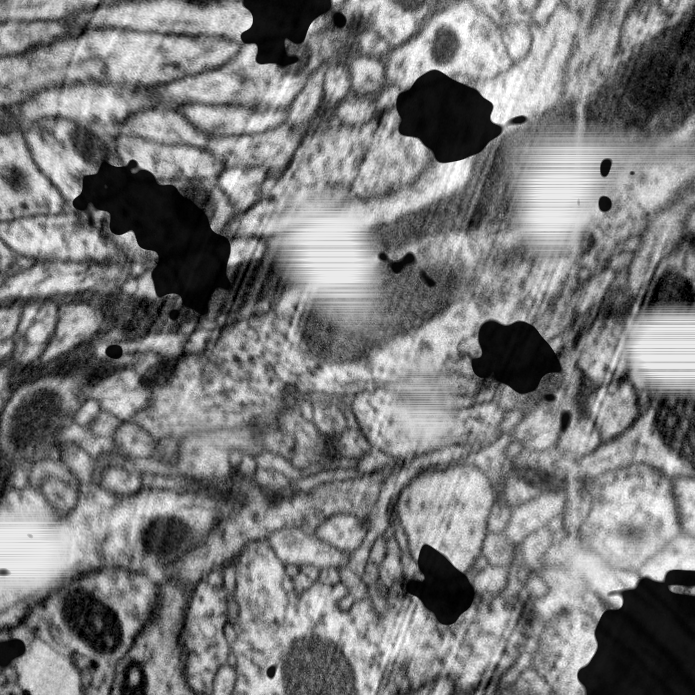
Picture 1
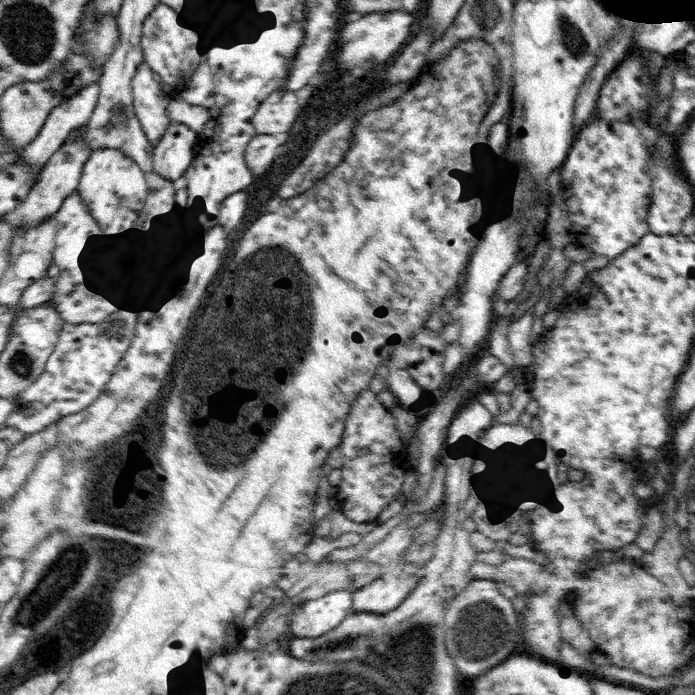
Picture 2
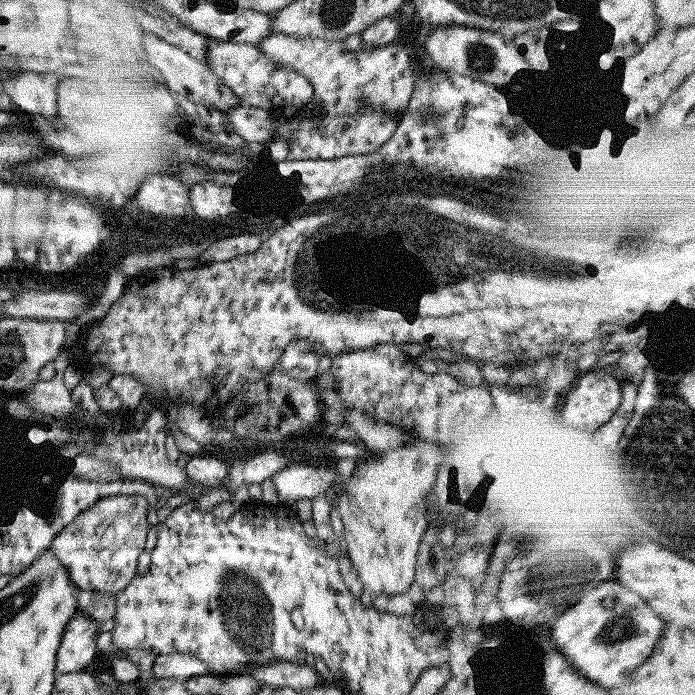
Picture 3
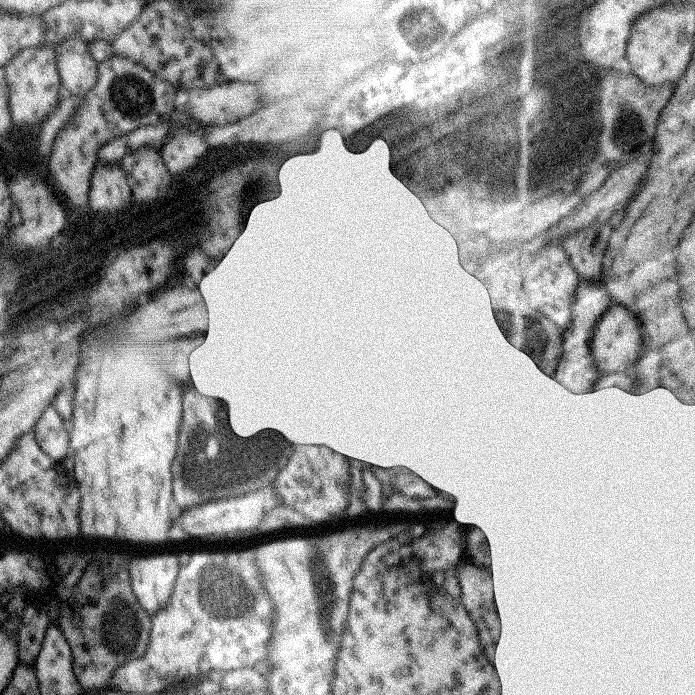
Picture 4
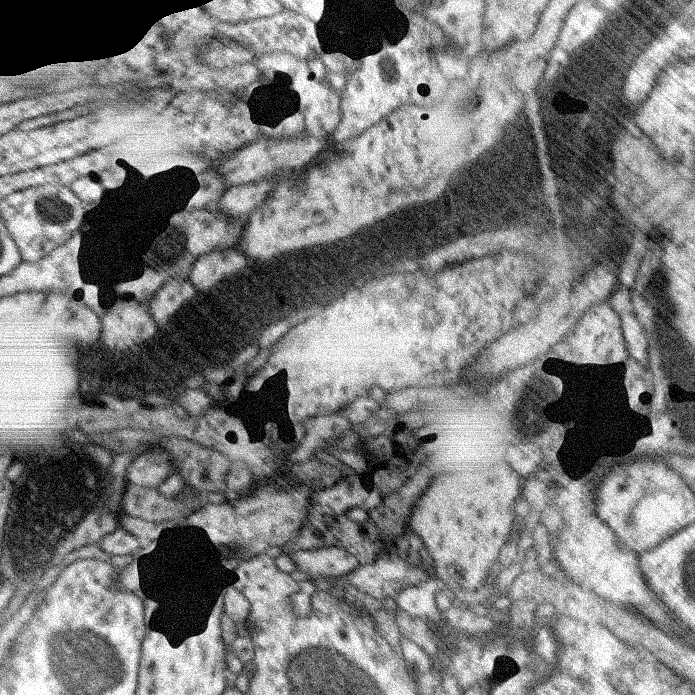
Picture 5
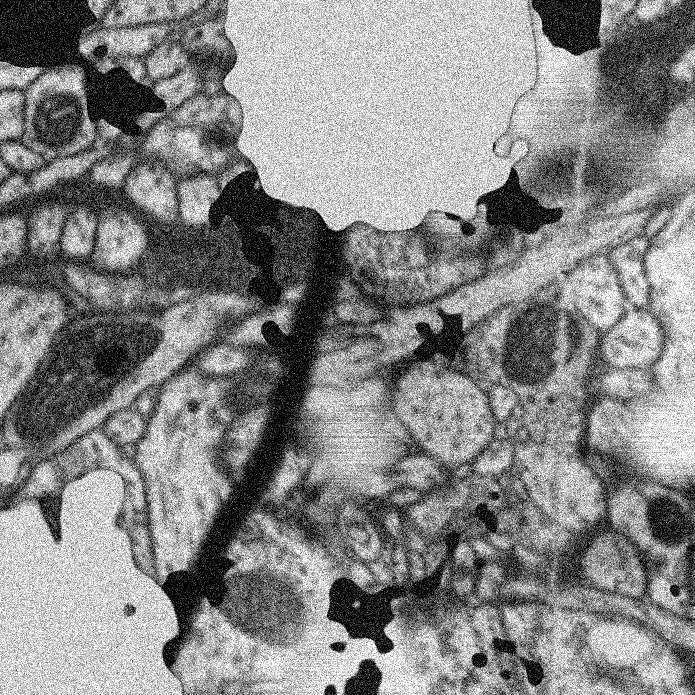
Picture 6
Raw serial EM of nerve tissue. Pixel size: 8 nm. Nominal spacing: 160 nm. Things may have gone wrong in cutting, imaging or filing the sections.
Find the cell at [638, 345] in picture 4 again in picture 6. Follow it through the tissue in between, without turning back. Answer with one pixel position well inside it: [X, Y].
[636, 342]

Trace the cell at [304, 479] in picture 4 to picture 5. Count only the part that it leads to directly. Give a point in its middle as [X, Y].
[327, 503]

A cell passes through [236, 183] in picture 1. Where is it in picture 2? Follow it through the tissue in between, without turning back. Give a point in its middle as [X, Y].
[173, 155]

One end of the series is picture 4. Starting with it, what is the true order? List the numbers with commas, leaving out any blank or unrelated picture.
4, 6, 5, 1, 3, 2

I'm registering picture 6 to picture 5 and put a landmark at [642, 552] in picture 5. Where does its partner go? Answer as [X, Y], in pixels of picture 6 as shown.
[614, 509]

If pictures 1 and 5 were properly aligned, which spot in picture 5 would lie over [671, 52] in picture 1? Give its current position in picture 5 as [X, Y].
[614, 52]

